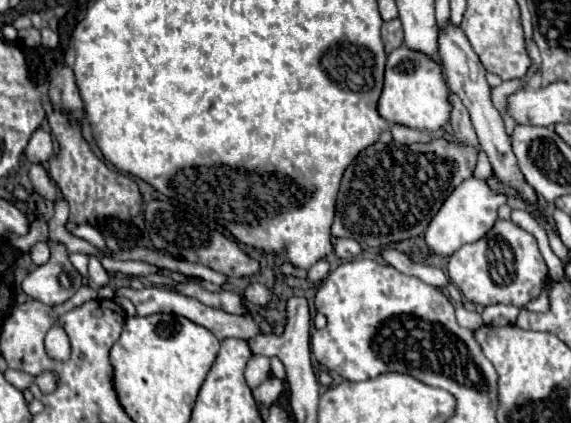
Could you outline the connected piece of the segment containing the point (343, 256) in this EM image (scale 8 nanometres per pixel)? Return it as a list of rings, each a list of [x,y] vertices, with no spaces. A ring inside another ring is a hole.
[[[338,238],[334,244],[334,252],[340,260],[354,260],[362,254],[362,246],[352,238]]]

